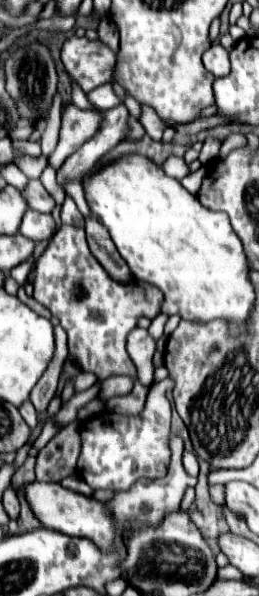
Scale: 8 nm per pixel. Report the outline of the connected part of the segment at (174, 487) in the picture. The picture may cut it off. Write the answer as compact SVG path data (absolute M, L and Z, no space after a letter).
M170 433L169 447L171 450L170 459L170 471L164 479L156 479L156 481L140 481L132 487L132 491L120 491L116 493L116 497L108 503L112 513L116 515L118 519L118 527L122 527L124 531L138 525L138 523L152 523L152 525L158 525L160 519L170 513L170 511L176 511L180 509L180 503L182 503L182 497L186 493L188 487L196 487L198 479L196 477L190 477L182 465L182 453L184 453L184 441L180 435L176 433Z

